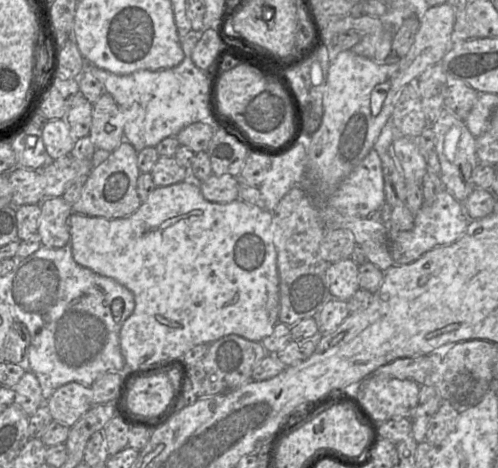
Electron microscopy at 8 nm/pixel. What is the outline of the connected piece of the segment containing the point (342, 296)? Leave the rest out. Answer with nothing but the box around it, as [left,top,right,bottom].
[326,259,360,301]

